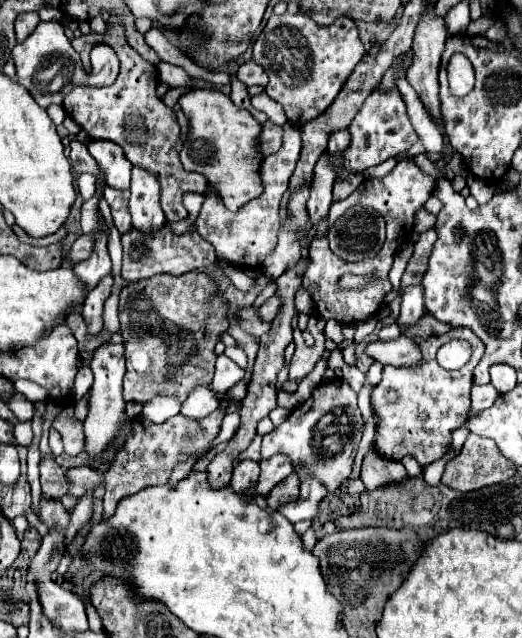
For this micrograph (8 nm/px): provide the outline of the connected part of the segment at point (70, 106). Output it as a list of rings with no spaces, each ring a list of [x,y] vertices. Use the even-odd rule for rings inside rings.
[[[112,16],[112,26],[106,30],[106,34],[96,34],[90,32],[82,38],[72,40],[72,48],[80,54],[82,66],[86,72],[90,72],[90,50],[94,44],[108,44],[116,56],[120,58],[120,74],[112,86],[76,86],[64,96],[64,108],[68,116],[82,126],[94,140],[112,140],[118,146],[122,146],[126,158],[150,170],[158,182],[160,182],[160,198],[162,198],[162,210],[166,214],[168,222],[176,220],[186,220],[190,214],[182,204],[182,196],[186,192],[198,192],[204,194],[208,188],[206,178],[202,174],[186,172],[182,170],[178,152],[182,148],[180,140],[180,126],[176,122],[176,114],[172,108],[168,108],[158,96],[156,96],[156,86],[158,86],[158,70],[156,66],[150,66],[136,50],[132,50],[126,44],[126,36],[122,26],[116,22]]]

